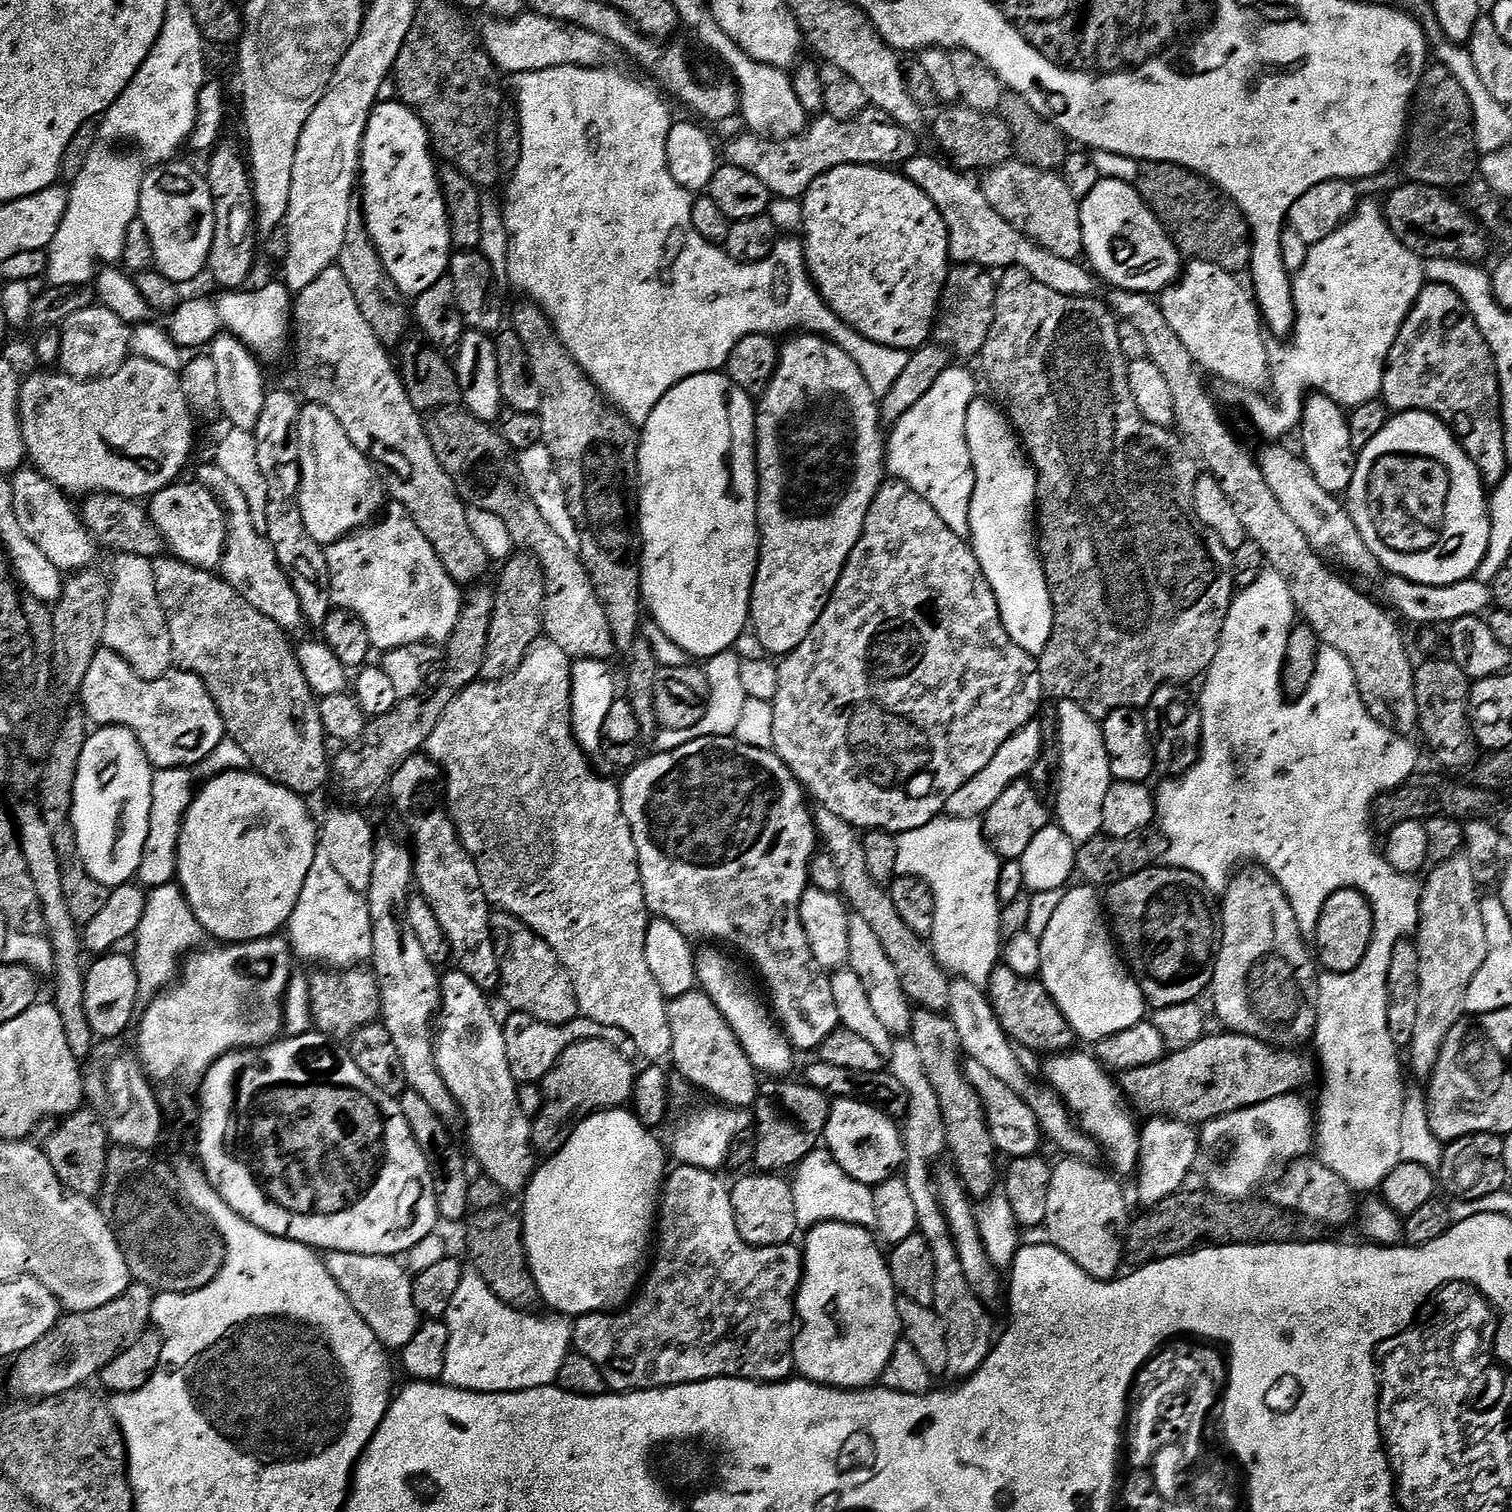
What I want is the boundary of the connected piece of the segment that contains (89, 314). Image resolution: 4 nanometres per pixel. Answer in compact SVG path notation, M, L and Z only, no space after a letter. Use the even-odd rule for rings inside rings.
M93 306L71 314L64 320L60 332L58 368L63 375L73 376L75 380L94 380L106 376L129 359L133 329L122 318L118 318L118 314L102 306Z

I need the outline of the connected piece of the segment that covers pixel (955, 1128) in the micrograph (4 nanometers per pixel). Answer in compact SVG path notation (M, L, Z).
M917 1007L912 1014L910 1039L914 1042L914 1046L918 1046L918 1054L922 1058L922 1070L926 1070L926 1078L930 1078L934 1094L938 1094L938 1106L942 1106L942 1118L948 1139L948 1152L956 1163L954 1165L956 1175L964 1183L969 1197L984 1198L995 1193L998 1188L996 1143L988 1129L982 1098L974 1090L974 1086L970 1086L964 1073L958 1030L954 1030L951 1016L944 1012L931 1012Z

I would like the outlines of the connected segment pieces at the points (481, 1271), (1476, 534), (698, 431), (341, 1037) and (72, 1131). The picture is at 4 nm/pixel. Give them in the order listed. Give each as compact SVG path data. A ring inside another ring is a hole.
M504 1206L477 1211L467 1221L468 1224L468 1256L472 1259L471 1267L483 1278L486 1286L494 1290L496 1297L506 1302L511 1308L523 1310L531 1309L532 1303L540 1300L540 1291L532 1277L532 1271L528 1268L528 1255L524 1249L524 1226L519 1215L507 1212Z
M1401 412L1393 415L1385 427L1379 430L1378 434L1371 438L1369 444L1358 453L1354 463L1356 469L1346 493L1346 507L1348 515L1352 517L1354 526L1362 538L1362 542L1366 542L1373 561L1377 565L1380 563L1388 571L1386 573L1393 577L1400 577L1412 583L1422 583L1434 587L1450 586L1452 583L1475 577L1478 566L1482 564L1482 558L1486 556L1490 542L1490 526L1492 525L1490 500L1486 492L1484 496L1486 485L1480 478L1480 471L1474 466L1474 462L1470 462L1470 458L1464 452L1462 445L1456 441L1452 431L1438 417L1433 416L1430 412Z
M723 371L694 374L674 386L654 406L648 421L639 433L638 470L638 535L642 545L640 554L640 594L651 619L664 631L670 642L678 642L689 658L701 656L707 662L712 656L735 649L740 635L750 624L752 610L752 583L756 580L756 567L760 564L760 523L758 522L758 488L756 473L756 404Z
M360 966L347 970L322 970L312 980L312 1020L315 1031L323 1032L337 1042L347 1041L359 1028L367 1024L375 1024L381 1019L380 1015L380 986L371 971L363 972Z
M81 1110L63 1117L57 1124L60 1125L49 1134L46 1143L48 1161L50 1166L54 1166L54 1174L58 1174L69 1193L89 1198L99 1197L104 1186L106 1158L110 1147L104 1123L96 1117L95 1112Z

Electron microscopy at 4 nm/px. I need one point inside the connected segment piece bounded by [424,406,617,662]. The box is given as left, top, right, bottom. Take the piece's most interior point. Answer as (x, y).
(469, 449)

